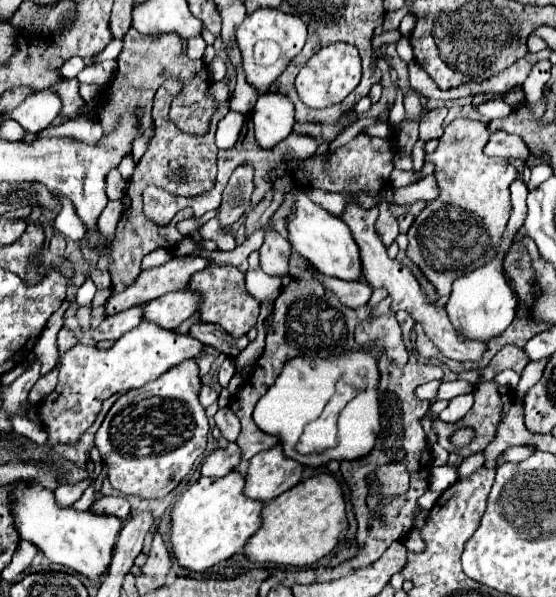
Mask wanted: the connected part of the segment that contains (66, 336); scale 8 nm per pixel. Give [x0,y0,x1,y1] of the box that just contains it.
[58,328,78,354]

